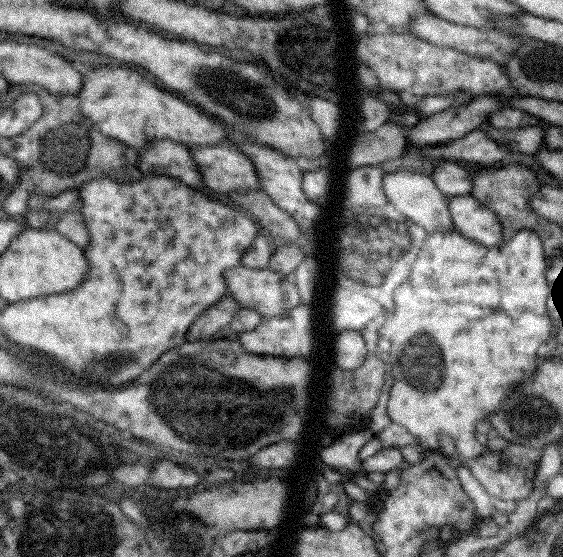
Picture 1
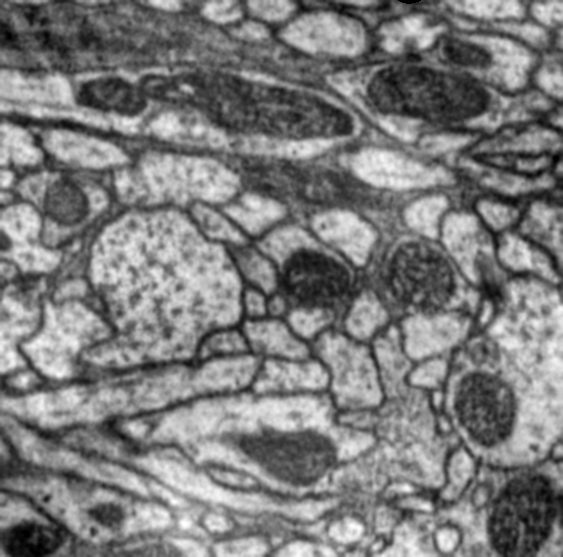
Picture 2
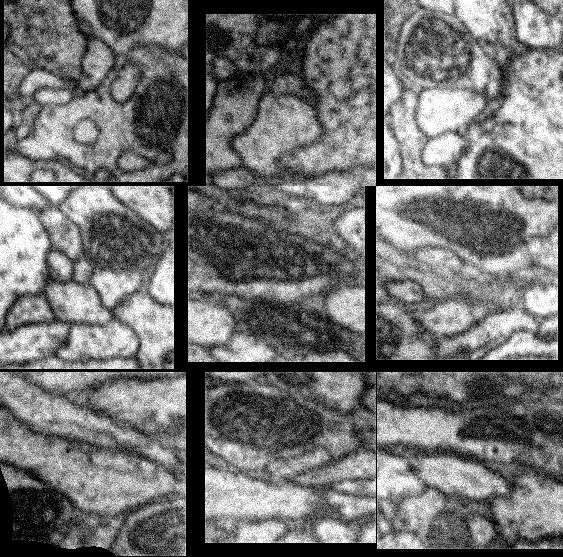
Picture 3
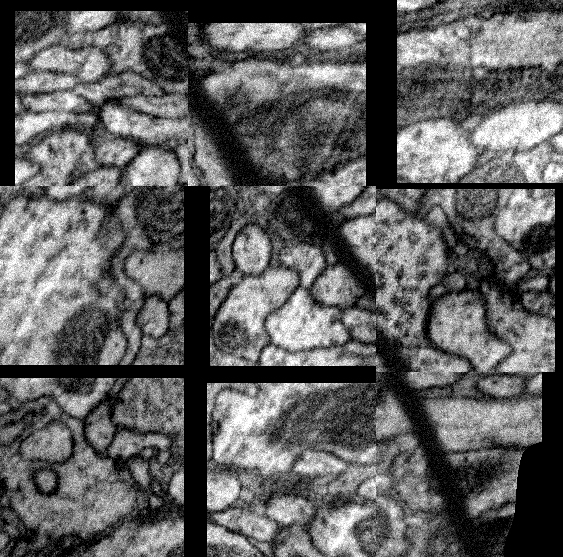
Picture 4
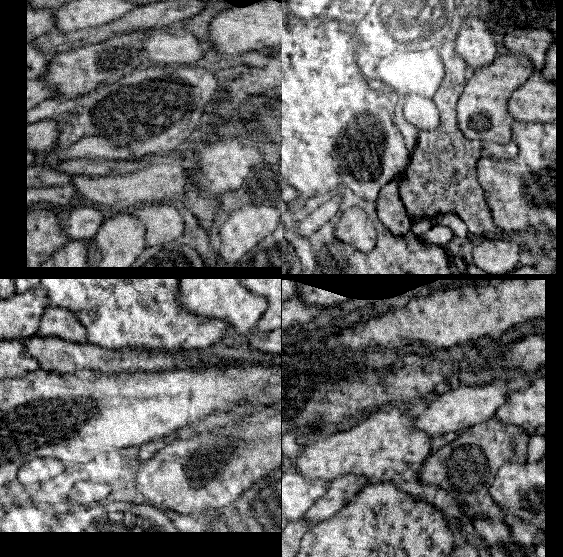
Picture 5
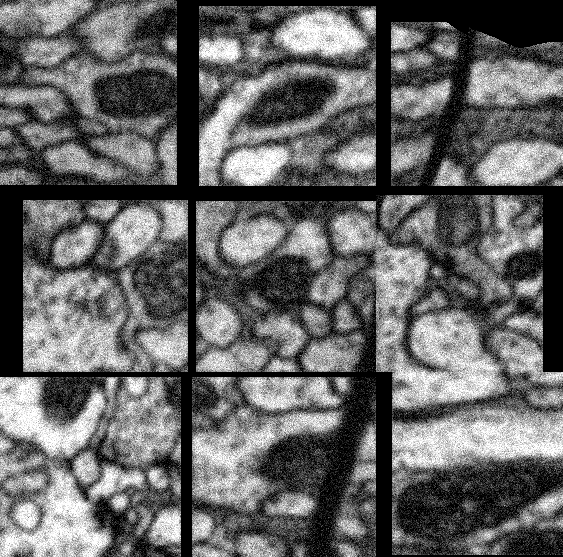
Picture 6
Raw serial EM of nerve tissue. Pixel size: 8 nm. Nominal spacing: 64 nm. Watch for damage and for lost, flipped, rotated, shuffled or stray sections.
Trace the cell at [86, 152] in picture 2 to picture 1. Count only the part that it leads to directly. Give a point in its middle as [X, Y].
[23, 64]

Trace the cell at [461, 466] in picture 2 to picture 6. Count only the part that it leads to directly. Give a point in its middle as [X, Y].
[86, 465]

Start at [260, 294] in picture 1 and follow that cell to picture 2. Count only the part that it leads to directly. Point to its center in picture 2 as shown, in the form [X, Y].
[267, 336]

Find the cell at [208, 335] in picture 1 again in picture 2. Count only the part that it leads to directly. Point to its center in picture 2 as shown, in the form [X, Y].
[228, 341]

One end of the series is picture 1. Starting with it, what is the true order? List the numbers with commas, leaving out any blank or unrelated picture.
1, 6, 4, 5, 3, 2

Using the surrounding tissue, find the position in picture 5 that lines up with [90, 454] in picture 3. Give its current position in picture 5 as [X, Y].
[207, 451]

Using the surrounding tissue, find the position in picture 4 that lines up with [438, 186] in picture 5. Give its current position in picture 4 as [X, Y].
[147, 408]

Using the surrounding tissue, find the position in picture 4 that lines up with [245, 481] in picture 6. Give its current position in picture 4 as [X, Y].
[269, 441]

